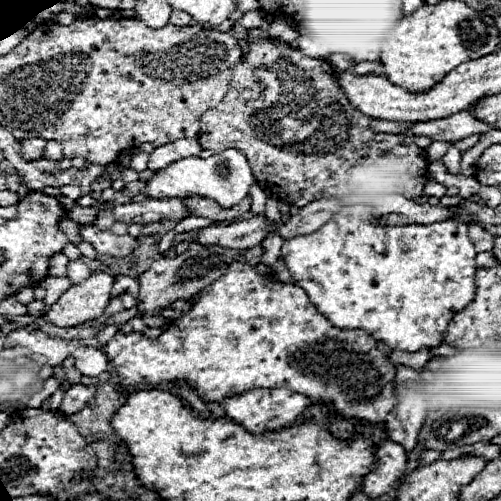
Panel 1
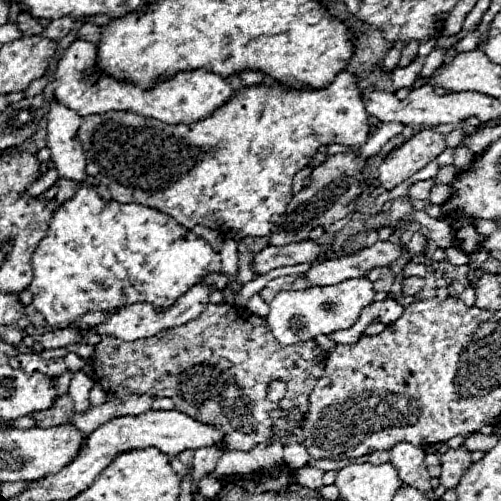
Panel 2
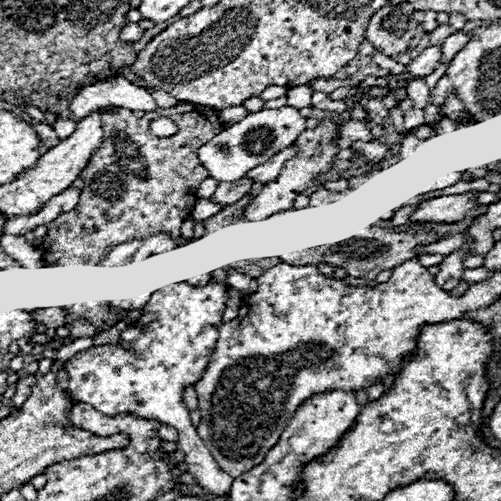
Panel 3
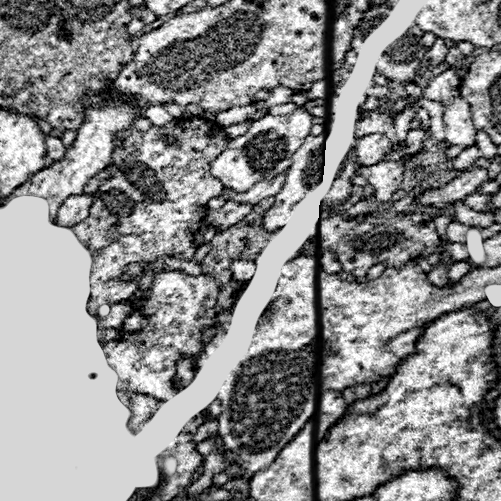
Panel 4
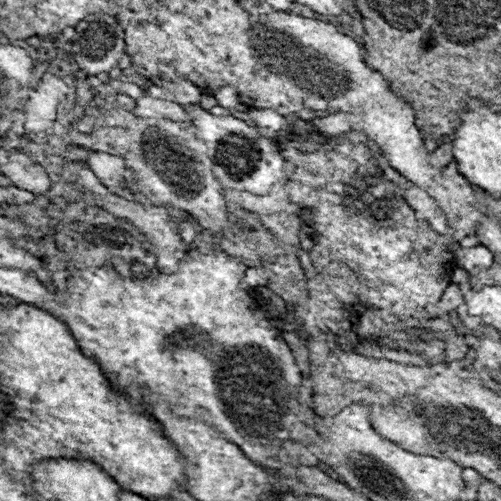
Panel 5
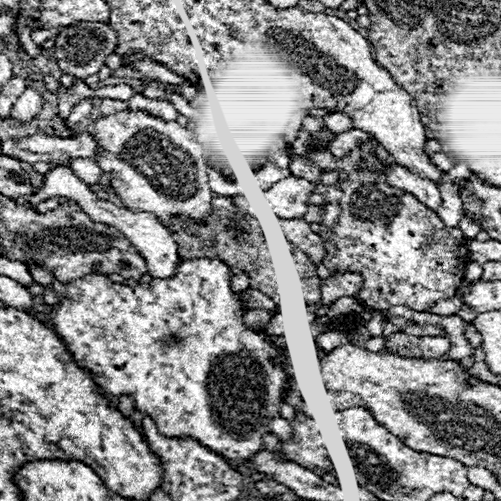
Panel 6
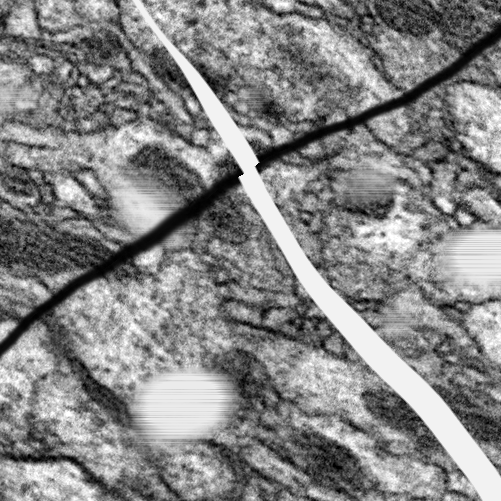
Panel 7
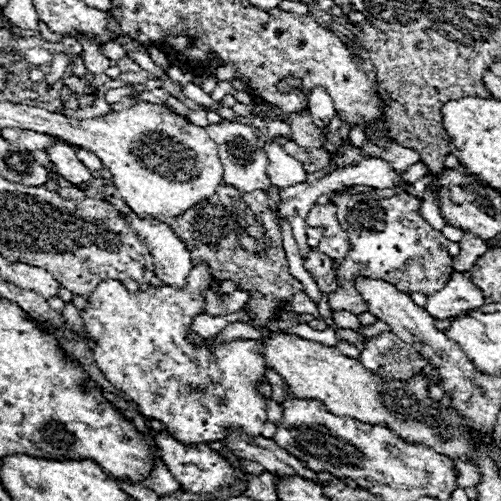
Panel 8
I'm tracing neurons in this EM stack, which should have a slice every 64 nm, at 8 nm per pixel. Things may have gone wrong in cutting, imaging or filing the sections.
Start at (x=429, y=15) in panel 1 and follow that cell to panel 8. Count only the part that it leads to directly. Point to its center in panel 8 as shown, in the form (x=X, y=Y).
(x=496, y=142)

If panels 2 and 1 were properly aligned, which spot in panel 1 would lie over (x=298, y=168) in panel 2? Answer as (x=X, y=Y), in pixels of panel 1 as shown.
(x=185, y=320)

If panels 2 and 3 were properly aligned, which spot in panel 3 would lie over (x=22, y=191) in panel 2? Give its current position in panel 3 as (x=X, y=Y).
(x=138, y=467)

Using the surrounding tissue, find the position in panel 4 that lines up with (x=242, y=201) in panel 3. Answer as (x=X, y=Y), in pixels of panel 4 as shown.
(x=250, y=215)

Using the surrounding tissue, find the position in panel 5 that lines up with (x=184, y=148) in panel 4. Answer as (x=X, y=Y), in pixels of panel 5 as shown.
(x=320, y=151)

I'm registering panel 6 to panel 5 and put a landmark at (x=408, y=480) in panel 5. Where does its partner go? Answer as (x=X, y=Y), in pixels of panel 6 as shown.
(x=414, y=478)

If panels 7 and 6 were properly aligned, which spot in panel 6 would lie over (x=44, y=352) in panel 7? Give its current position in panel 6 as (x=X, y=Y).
(x=51, y=361)

